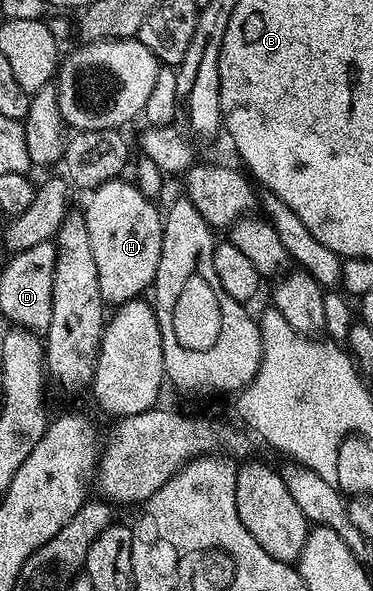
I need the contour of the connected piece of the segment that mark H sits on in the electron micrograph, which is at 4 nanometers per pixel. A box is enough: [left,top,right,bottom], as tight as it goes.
[83,179,164,306]

